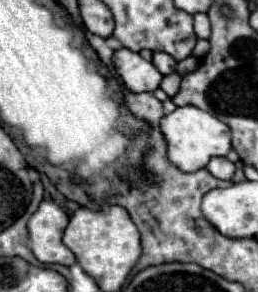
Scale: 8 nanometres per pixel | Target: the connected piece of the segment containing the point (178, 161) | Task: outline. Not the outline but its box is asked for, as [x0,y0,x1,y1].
[160,105,230,171]

